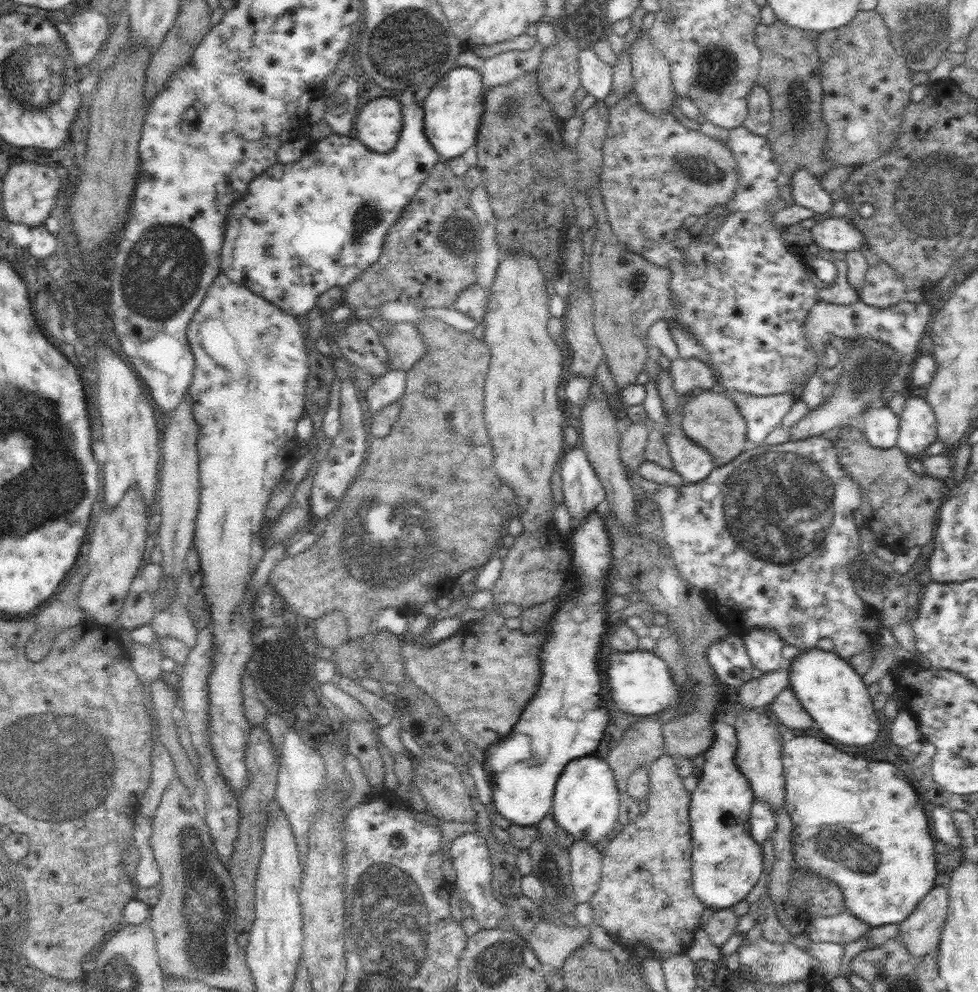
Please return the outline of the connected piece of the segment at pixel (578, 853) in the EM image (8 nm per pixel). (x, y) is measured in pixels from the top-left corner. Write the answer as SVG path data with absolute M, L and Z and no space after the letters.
M575 840L569 849L572 888L579 903L588 903L599 887L603 865L595 845L589 840Z

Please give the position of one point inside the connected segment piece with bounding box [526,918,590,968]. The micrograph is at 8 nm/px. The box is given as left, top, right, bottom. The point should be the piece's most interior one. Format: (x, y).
(551, 943)

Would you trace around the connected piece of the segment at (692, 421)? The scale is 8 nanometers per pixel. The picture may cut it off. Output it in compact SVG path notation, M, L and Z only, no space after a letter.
M699 390L683 406L681 421L685 435L713 456L715 466L724 466L742 454L747 426L733 398L723 391Z

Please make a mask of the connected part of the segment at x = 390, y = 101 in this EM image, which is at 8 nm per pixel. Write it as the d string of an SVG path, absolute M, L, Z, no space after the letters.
M374 98L360 110L353 135L370 150L384 154L398 142L403 127L402 106L394 98Z

